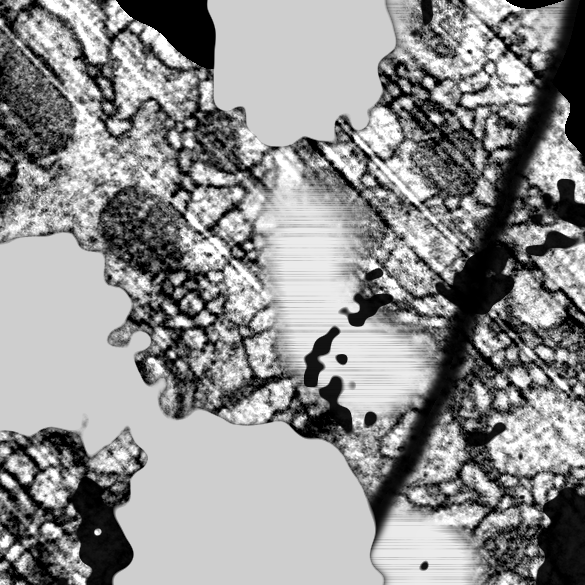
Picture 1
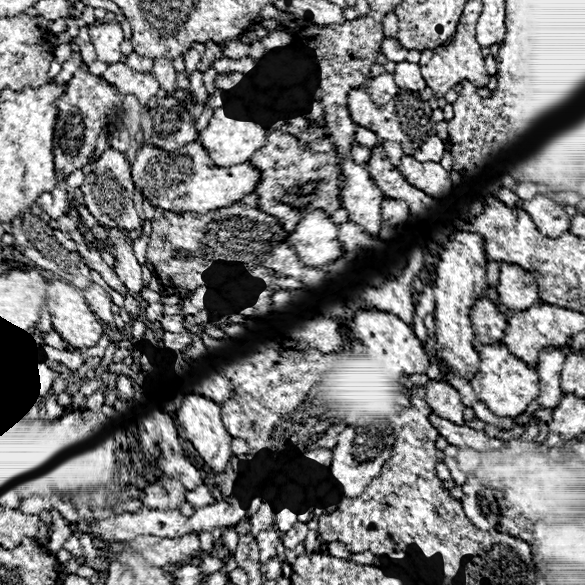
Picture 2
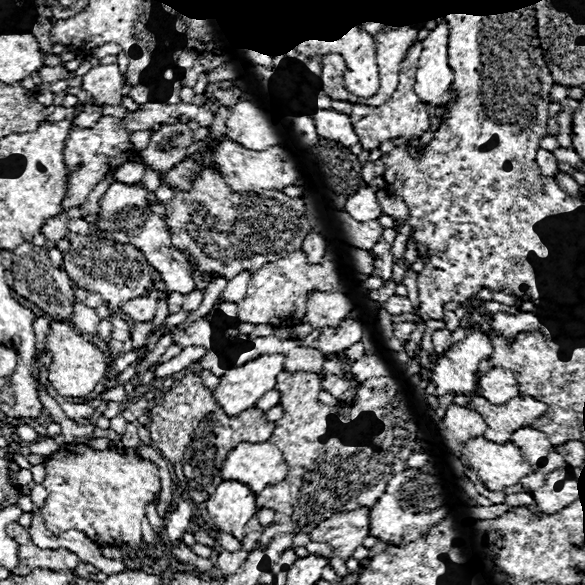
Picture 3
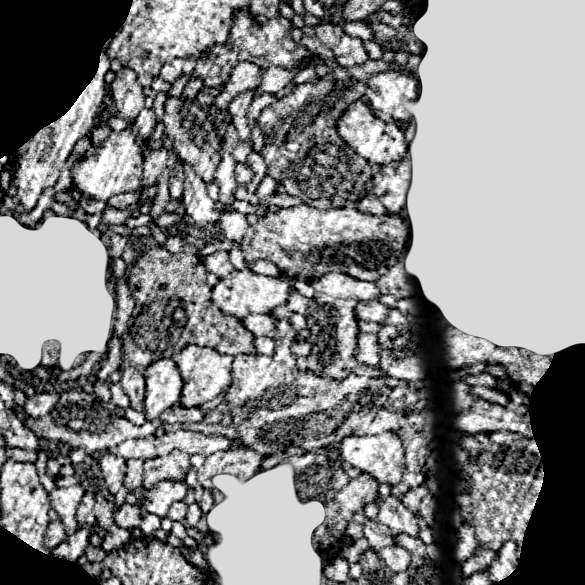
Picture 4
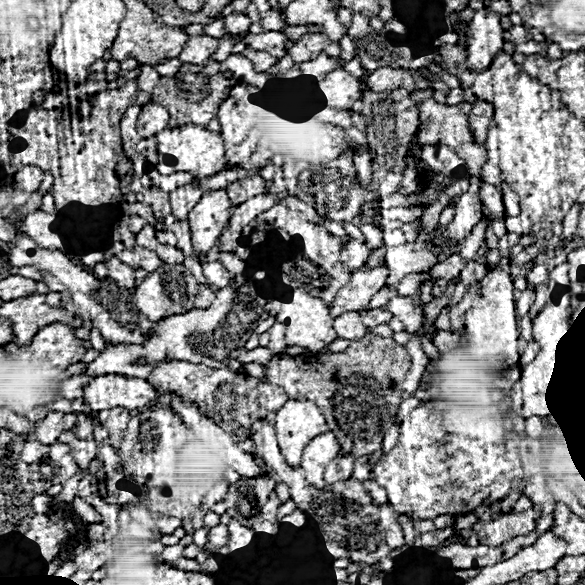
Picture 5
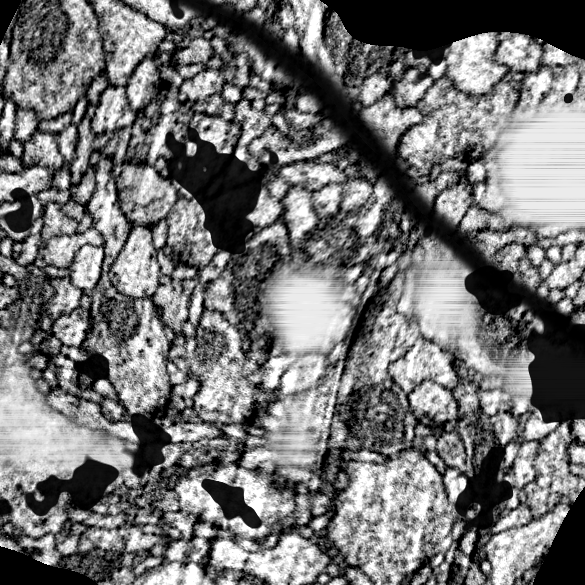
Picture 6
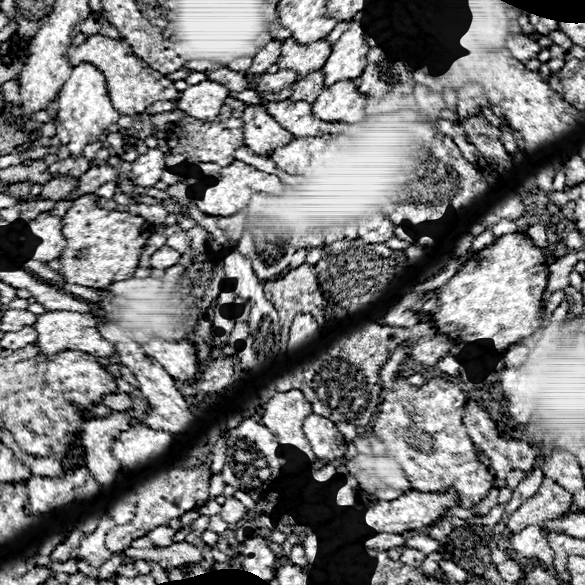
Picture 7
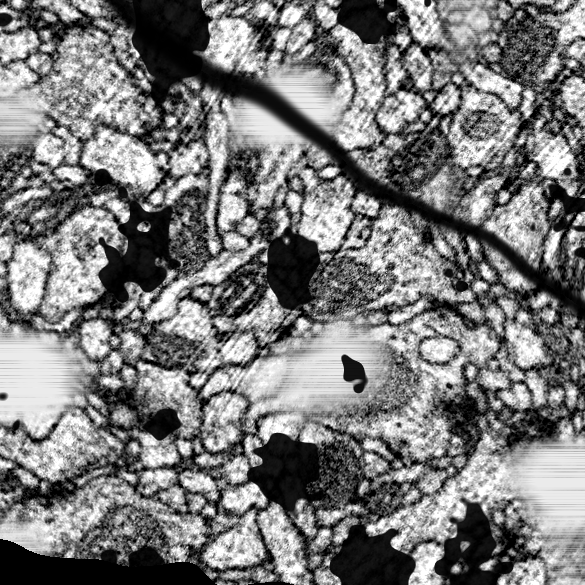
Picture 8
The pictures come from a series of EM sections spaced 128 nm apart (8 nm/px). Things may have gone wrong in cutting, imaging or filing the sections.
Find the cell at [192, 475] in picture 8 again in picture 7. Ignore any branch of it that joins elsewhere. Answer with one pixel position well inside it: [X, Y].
[266, 58]

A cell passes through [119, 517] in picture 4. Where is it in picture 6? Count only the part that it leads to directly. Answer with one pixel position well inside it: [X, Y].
[537, 425]

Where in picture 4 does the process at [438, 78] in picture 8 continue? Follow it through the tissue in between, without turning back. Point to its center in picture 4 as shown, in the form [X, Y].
[120, 400]

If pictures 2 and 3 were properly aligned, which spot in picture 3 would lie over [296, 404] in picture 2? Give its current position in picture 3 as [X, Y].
[334, 474]

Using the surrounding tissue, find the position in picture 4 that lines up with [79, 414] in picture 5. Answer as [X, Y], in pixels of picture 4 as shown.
[391, 508]

